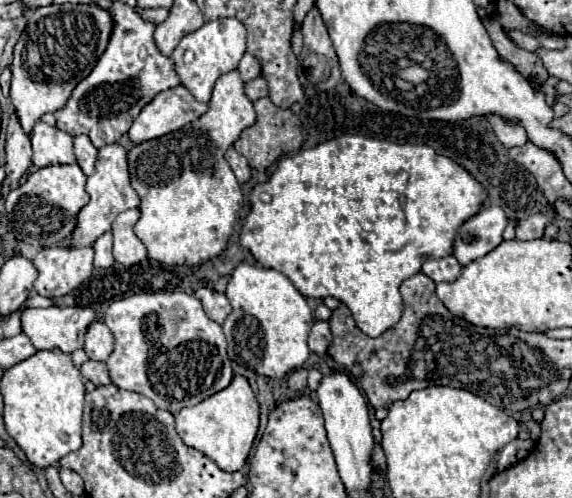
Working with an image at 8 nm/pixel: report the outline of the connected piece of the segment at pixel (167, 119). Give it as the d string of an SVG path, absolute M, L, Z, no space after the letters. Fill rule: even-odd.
M185 86L169 88L141 110L129 130L129 138L133 144L141 144L165 136L201 118L205 110L209 110L209 106L197 102Z

